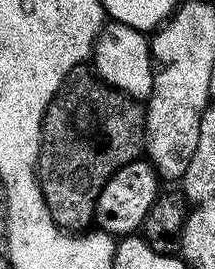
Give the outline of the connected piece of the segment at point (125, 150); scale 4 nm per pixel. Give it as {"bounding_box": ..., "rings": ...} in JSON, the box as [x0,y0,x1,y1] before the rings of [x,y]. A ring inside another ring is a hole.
{"bounding_box":[37,68,147,232],"rings":[[[76,68],[43,117],[37,177],[43,203],[61,230],[83,232],[95,221],[95,201],[109,176],[144,153],[147,115],[142,101],[108,86],[94,69]]]}

